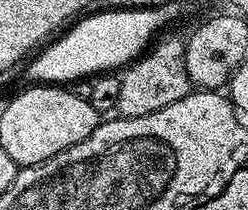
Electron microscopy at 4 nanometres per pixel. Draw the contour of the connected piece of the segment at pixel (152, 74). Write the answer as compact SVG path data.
M159 38L145 53L138 55L121 72L120 101L116 108L121 118L131 119L156 113L190 94L192 84L186 68L185 42L181 38L179 40L161 39Z

